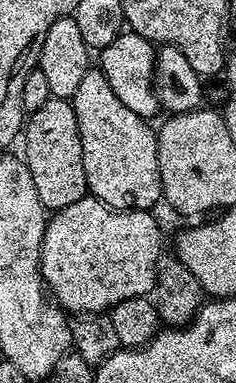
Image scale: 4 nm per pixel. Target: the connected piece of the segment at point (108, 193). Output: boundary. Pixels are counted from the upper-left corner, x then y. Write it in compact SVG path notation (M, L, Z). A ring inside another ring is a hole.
M91 69L83 77L79 89L71 100L75 109L75 121L79 121L79 137L83 145L83 173L87 173L88 194L119 211L153 209L162 202L161 174L157 160L157 136L146 120L140 119L107 85L107 77L99 69Z

